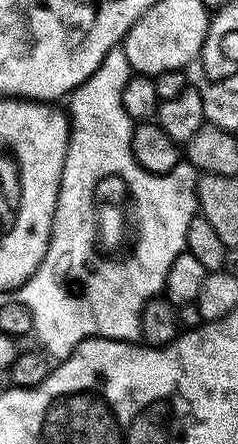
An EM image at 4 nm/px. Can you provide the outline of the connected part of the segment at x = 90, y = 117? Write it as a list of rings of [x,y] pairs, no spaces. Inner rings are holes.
[[[123,48],[106,52],[102,64],[98,64],[96,71],[72,91],[72,103],[66,106],[70,115],[68,147],[56,211],[52,217],[52,235],[48,241],[48,251],[31,280],[23,282],[18,288],[18,300],[32,317],[34,338],[41,342],[39,345],[43,353],[52,360],[70,357],[74,348],[78,348],[78,344],[82,344],[88,338],[116,338],[119,342],[136,342],[140,338],[142,308],[151,298],[157,297],[163,291],[166,272],[170,272],[170,264],[174,264],[174,260],[178,260],[178,256],[185,253],[186,228],[190,228],[190,220],[198,214],[198,172],[193,166],[181,164],[165,174],[151,174],[140,167],[138,160],[134,160],[134,123],[130,116],[126,116],[126,108],[122,108],[122,88],[126,88],[126,80],[132,77],[133,73],[130,60],[126,60]],[[110,170],[119,170],[132,185],[132,210],[122,212],[120,228],[124,228],[125,240],[129,243],[136,242],[136,251],[125,262],[103,258],[100,255],[101,247],[98,245],[98,186],[102,184],[102,174]]]

